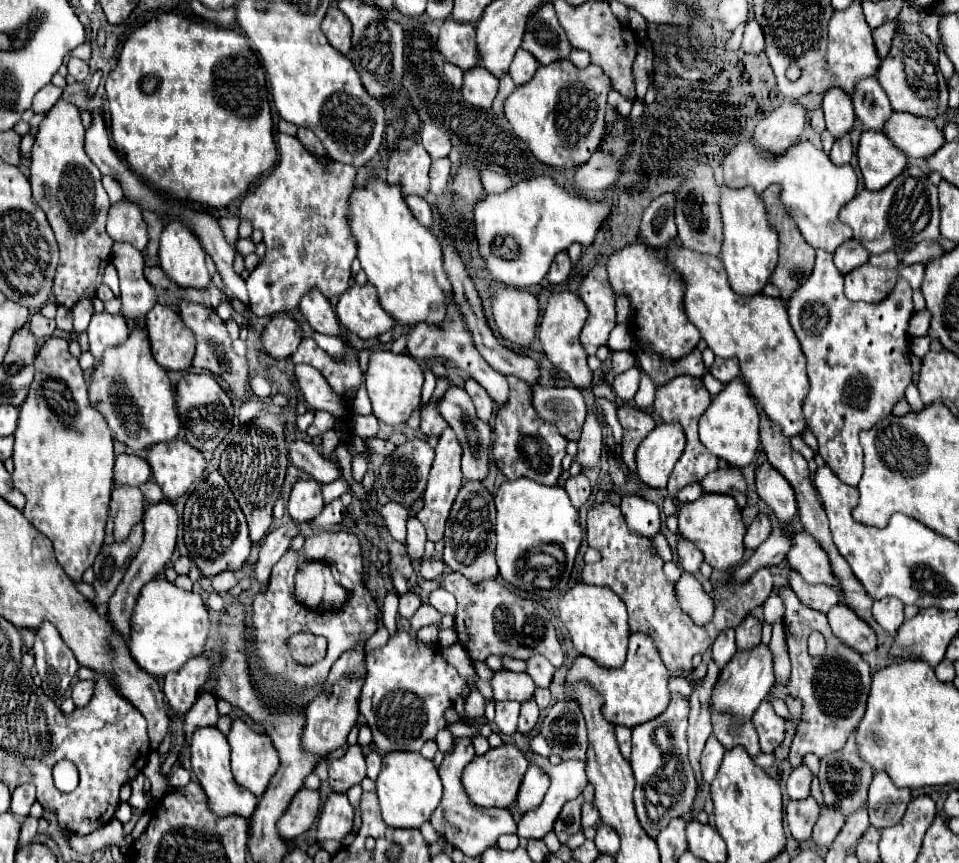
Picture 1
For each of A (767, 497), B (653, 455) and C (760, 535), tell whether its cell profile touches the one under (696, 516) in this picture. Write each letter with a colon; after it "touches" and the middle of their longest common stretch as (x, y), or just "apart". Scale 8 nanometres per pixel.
A: apart
B: apart
C: touches (743, 539)

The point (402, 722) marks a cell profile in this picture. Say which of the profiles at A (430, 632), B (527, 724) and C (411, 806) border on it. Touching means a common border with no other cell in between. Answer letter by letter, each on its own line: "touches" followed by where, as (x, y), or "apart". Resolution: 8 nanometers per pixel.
A: touches (425, 642)
B: apart
C: touches (402, 750)

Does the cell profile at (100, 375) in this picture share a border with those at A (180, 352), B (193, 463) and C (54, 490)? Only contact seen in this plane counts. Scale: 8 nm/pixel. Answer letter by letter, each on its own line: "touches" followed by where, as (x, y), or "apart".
A: touches (150, 347)
B: touches (161, 442)
C: touches (99, 413)

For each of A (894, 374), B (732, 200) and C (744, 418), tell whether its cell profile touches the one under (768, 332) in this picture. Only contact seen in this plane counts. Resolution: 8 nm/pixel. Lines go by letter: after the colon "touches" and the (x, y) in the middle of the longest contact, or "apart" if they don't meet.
A: touches (806, 363)
B: touches (731, 285)
C: touches (748, 389)

